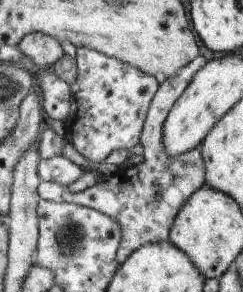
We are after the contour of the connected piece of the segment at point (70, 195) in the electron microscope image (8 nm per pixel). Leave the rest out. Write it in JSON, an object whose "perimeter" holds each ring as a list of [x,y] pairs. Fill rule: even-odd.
{"perimeter":[[[197,57],[175,77],[168,78],[160,84],[159,93],[155,95],[147,114],[146,125],[139,142],[144,149],[145,161],[142,164],[119,170],[111,169],[104,181],[83,192],[70,192],[68,185],[60,185],[53,181],[42,181],[37,189],[43,200],[72,202],[113,217],[123,231],[122,245],[118,251],[119,265],[127,262],[142,246],[168,241],[179,211],[191,199],[193,193],[206,185],[205,162],[199,147],[172,159],[166,154],[163,146],[163,125],[169,112],[169,104],[183,97],[196,74],[205,65],[206,58]]]}

